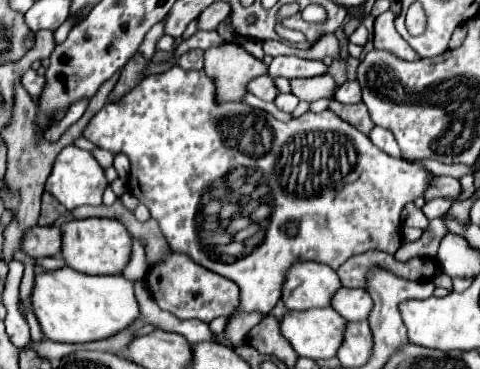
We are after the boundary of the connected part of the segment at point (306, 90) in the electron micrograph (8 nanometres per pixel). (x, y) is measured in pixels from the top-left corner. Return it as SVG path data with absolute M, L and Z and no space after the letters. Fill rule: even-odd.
M329 73L311 79L291 79L289 83L291 83L291 93L295 93L295 97L299 97L301 101L309 103L317 99L331 99L337 89L337 83Z

